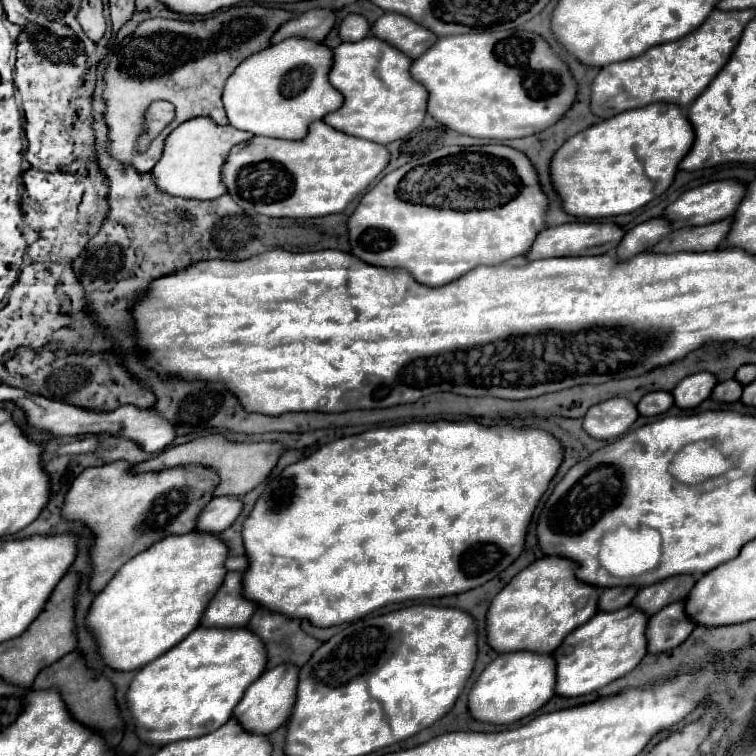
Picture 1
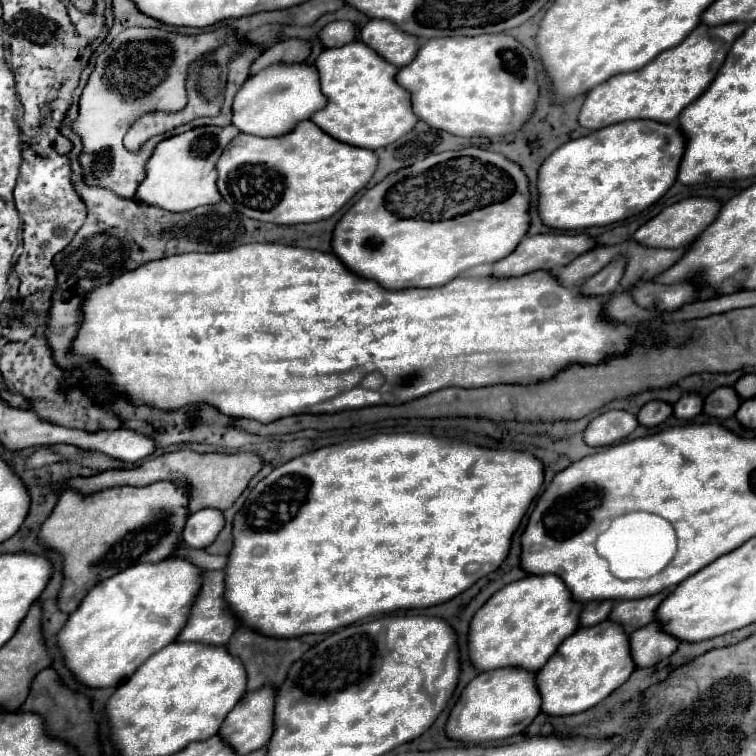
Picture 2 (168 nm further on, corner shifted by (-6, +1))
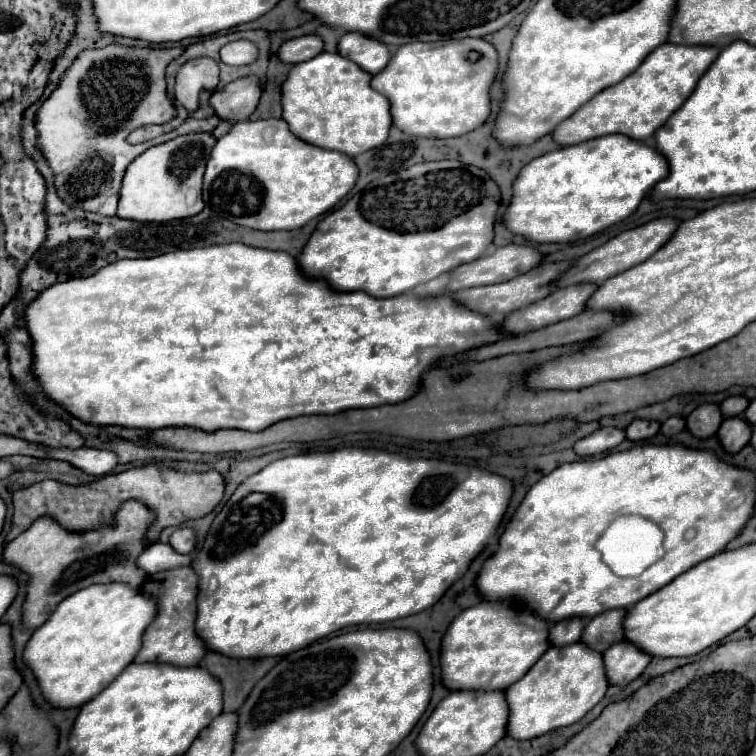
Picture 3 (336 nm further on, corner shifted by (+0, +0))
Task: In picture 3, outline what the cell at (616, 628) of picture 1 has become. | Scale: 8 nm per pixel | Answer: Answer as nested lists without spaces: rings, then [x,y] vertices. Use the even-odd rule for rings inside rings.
[[[582,642],[564,648],[548,648],[542,658],[512,686],[504,690],[508,704],[506,736],[516,740],[532,740],[550,730],[570,726],[586,716],[606,694],[608,682],[604,674],[602,654],[588,650]]]

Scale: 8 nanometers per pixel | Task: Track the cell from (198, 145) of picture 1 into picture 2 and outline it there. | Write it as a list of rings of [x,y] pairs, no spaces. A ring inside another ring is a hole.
[[[234,125],[228,127],[196,127],[186,133],[174,135],[158,143],[154,149],[148,165],[146,165],[146,179],[140,183],[136,191],[136,199],[148,205],[156,205],[168,211],[188,211],[200,205],[212,205],[222,201],[218,193],[216,179],[216,163],[222,155],[224,147],[238,135],[240,131]]]

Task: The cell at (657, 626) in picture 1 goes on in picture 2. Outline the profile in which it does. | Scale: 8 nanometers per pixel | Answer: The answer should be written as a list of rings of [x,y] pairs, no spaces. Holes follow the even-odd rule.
[[[658,621],[646,625],[646,629],[638,629],[630,635],[630,649],[636,667],[652,667],[658,661],[670,657],[678,649],[680,641],[666,633]]]

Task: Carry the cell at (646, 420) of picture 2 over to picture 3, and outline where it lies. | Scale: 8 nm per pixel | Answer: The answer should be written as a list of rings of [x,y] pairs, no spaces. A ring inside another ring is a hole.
[[[634,420],[628,428],[626,428],[626,438],[632,442],[642,442],[652,438],[654,434],[658,434],[660,424],[658,422],[648,422],[648,420]]]

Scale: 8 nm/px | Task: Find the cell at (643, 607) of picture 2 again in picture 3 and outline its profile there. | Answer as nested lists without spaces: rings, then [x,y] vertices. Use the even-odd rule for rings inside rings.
[[[608,610],[588,620],[580,642],[584,642],[596,652],[604,652],[608,646],[624,640],[624,630],[622,630],[624,614],[626,610]]]

